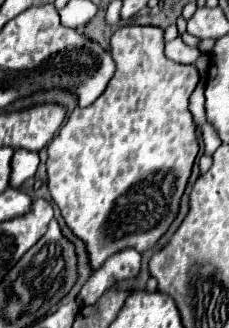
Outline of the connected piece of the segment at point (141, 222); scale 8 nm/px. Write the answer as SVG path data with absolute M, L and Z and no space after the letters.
M124 26L120 30L116 30L110 38L110 54L116 62L116 74L114 78L110 80L108 84L108 90L88 108L76 108L68 122L58 130L58 134L50 140L48 144L48 160L46 160L46 166L48 166L48 190L50 190L50 196L54 200L54 204L60 208L60 214L66 222L66 226L72 230L72 234L76 238L80 238L86 246L86 252L88 252L88 262L90 262L90 268L92 268L92 274L116 252L120 250L126 250L126 248L134 248L138 250L140 254L150 250L158 238L168 230L168 226L172 224L172 220L176 218L178 214L178 204L180 204L180 198L182 198L182 192L186 188L186 182L190 178L190 170L192 170L192 164L194 164L194 158L198 154L198 138L196 138L196 126L192 122L192 114L188 110L188 98L190 94L194 92L196 84L198 84L198 72L194 66L184 66L184 64L176 64L172 60L168 60L164 56L164 30L162 28L156 28L156 26Z

